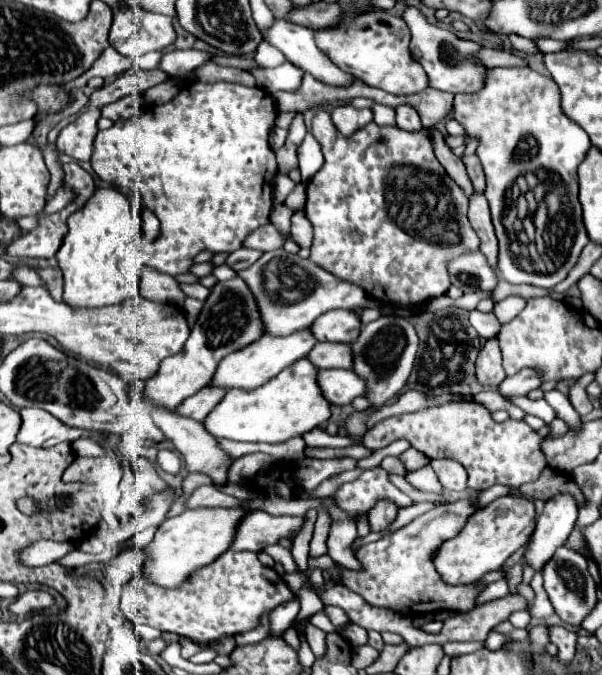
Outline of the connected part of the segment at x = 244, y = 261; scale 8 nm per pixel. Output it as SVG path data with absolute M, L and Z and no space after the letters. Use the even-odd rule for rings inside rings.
M239 248L239 250L235 250L235 252L229 254L229 258L225 260L225 264L229 268L233 268L235 272L239 272L239 270L245 270L247 266L253 266L257 262L257 258L261 258L261 252L259 250Z

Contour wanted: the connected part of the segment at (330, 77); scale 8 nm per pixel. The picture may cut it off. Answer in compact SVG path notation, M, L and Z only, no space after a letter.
M275 20L271 28L263 32L263 40L281 50L285 58L299 66L301 70L313 74L325 84L331 86L349 86L353 84L353 76L337 68L317 46L313 40L313 30L297 24L289 24L285 20Z

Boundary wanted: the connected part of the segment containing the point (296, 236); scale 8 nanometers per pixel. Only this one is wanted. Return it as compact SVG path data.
M295 212L291 218L291 238L301 248L309 248L313 242L313 226L303 212Z

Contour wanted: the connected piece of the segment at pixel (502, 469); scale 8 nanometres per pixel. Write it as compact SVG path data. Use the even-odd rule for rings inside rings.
M469 400L423 408L411 414L391 416L379 422L373 430L369 430L363 436L363 442L369 450L377 450L401 438L407 440L419 452L427 452L429 448L429 460L457 460L467 470L467 486L473 490L487 490L493 484L505 484L517 490L521 484L535 482L541 470L547 466L547 460L539 448L541 436L535 430L531 430L525 422L517 422L511 418L505 422L495 422L491 418L491 412L483 404Z

